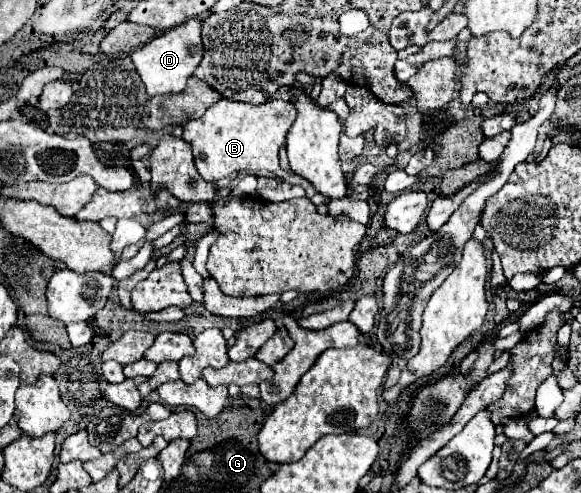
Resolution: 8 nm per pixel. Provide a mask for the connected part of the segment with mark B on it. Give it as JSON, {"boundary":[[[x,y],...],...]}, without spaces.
{"boundary":[[[221,99],[211,105],[199,119],[193,119],[185,125],[183,139],[191,143],[195,165],[199,175],[205,181],[221,181],[231,173],[275,173],[277,177],[289,181],[291,185],[309,187],[306,179],[301,181],[301,176],[289,175],[279,167],[279,149],[285,143],[285,133],[295,121],[295,107],[291,101],[283,99],[269,99],[261,105]]]}

